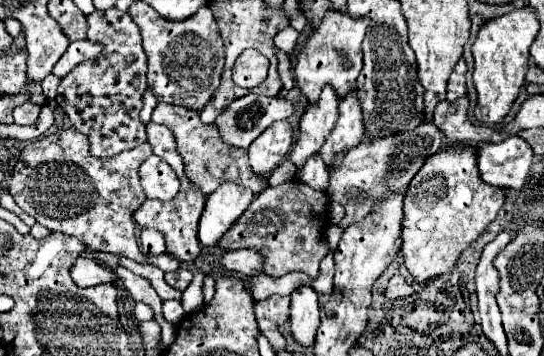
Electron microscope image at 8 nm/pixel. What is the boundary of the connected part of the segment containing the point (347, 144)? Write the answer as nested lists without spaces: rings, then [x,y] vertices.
[[[351,91],[349,95],[345,95],[339,101],[339,119],[337,119],[333,131],[329,133],[329,139],[323,143],[323,147],[319,151],[327,167],[333,163],[335,153],[343,151],[343,149],[351,149],[361,141],[361,137],[365,133],[361,115],[363,115],[363,111],[361,111],[361,103],[357,103],[357,91]]]

